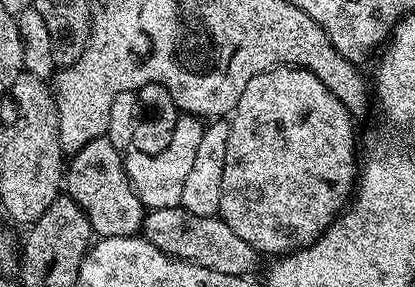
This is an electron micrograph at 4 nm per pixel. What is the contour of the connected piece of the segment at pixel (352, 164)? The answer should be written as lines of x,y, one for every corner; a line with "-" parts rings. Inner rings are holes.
280,66
257,74
257,78
251,79
249,86
245,86
245,91
241,93
241,98
229,117
231,129
229,130
229,146
225,146
225,170
221,174
219,219
226,222
229,230
237,234
237,238
245,238
245,242
249,242
249,246
260,254
266,254
266,252
290,254
314,244
326,232
327,227
348,207
357,187
361,160
358,155
355,157
355,124
351,120
354,119
352,113
347,111
346,104
336,98
333,90
329,90
329,86
325,86
325,82
321,82
321,78
317,78
317,74
313,74
307,68

